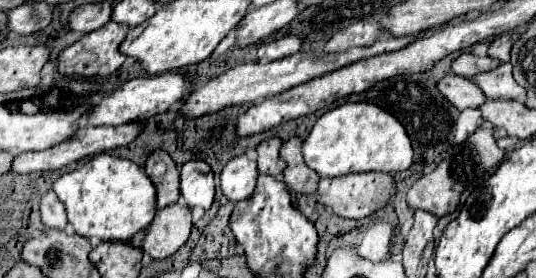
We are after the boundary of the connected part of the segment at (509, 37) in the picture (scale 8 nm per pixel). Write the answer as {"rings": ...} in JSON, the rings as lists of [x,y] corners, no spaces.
{"rings":[[[501,34],[501,36],[497,36],[497,38],[489,44],[487,56],[497,58],[499,62],[507,62],[507,60],[509,60],[509,54],[511,54],[513,38],[515,38],[513,34]]]}

